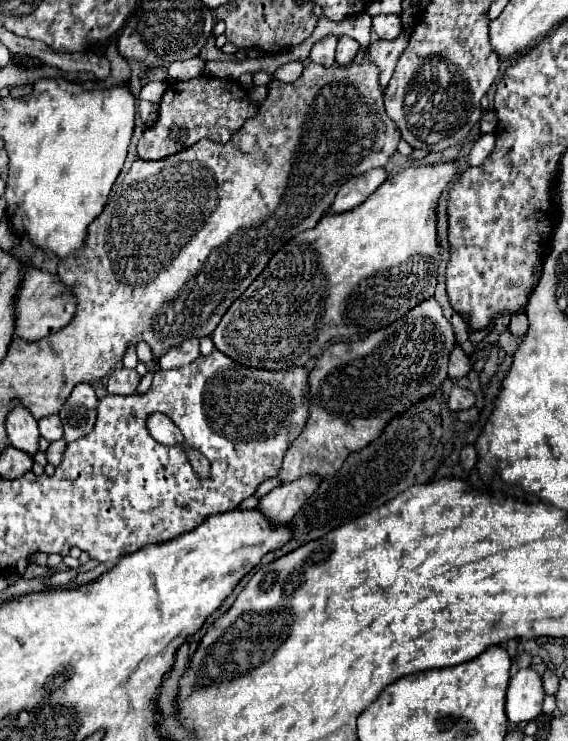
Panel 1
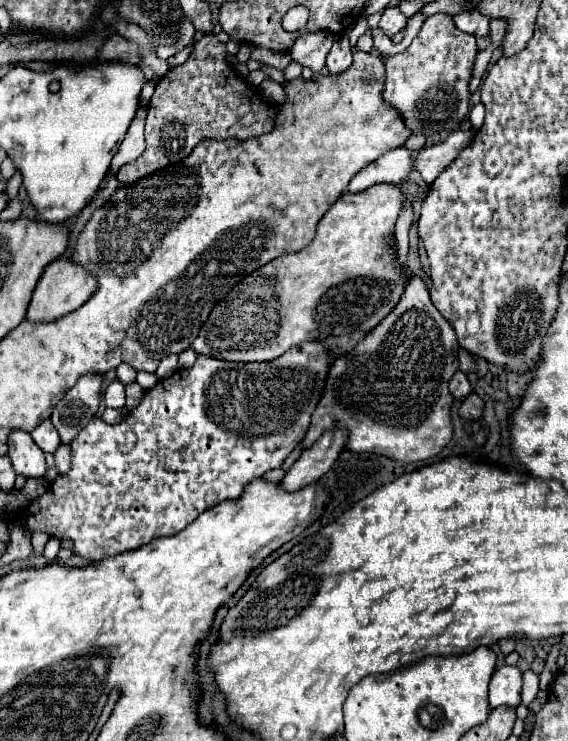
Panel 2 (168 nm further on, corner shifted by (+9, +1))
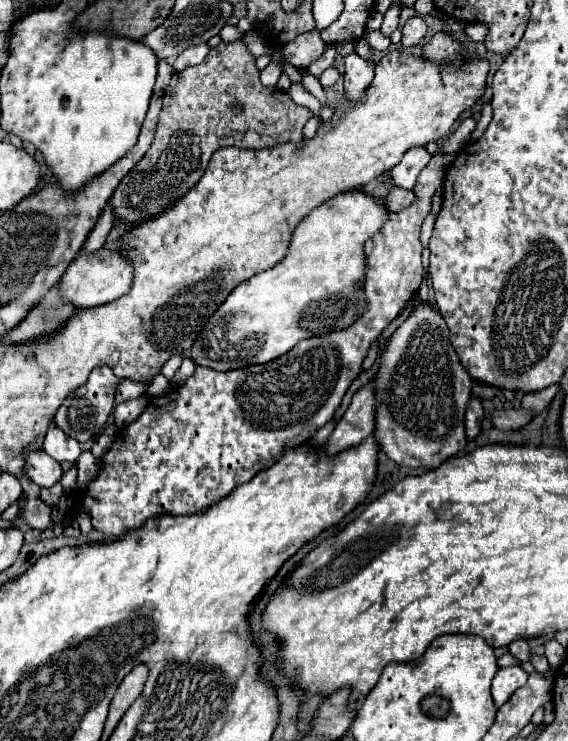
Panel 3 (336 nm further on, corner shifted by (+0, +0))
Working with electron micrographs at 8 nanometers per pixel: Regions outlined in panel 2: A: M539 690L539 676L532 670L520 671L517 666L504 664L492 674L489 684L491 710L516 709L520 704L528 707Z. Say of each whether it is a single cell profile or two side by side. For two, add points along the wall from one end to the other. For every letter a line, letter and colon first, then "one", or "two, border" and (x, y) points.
A: two, border (523, 673), (520, 693), (521, 703)

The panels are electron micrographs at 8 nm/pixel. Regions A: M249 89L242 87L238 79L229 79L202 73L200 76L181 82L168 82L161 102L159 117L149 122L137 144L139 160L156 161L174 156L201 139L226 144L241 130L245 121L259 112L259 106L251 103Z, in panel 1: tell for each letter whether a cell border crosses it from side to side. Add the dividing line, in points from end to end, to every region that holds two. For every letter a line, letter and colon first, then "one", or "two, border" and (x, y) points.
A: one

